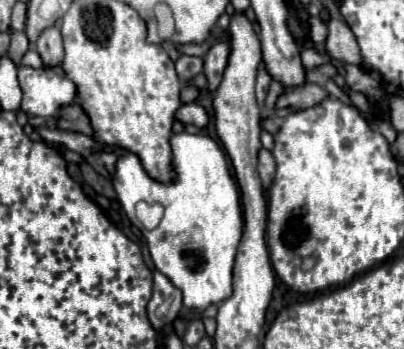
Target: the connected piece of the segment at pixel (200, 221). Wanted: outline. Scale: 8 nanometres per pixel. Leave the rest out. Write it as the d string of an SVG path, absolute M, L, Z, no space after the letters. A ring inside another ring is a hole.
M187 132L173 134L171 150L171 166L175 172L173 180L153 180L141 166L139 156L127 152L117 158L113 186L129 218L135 218L135 204L139 200L163 204L165 214L159 226L151 232L145 232L153 264L173 282L173 286L183 292L185 308L205 310L207 306L219 304L231 294L233 262L243 236L239 188L231 176L225 152L211 136Z

